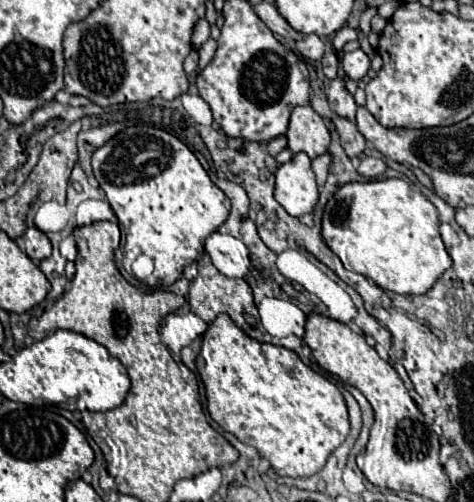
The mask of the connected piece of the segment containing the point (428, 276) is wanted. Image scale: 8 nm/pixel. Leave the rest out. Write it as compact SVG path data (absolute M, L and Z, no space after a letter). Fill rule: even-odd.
M403 179L341 185L325 205L321 231L345 269L357 271L393 293L427 293L451 267L451 257L439 235L435 205Z

